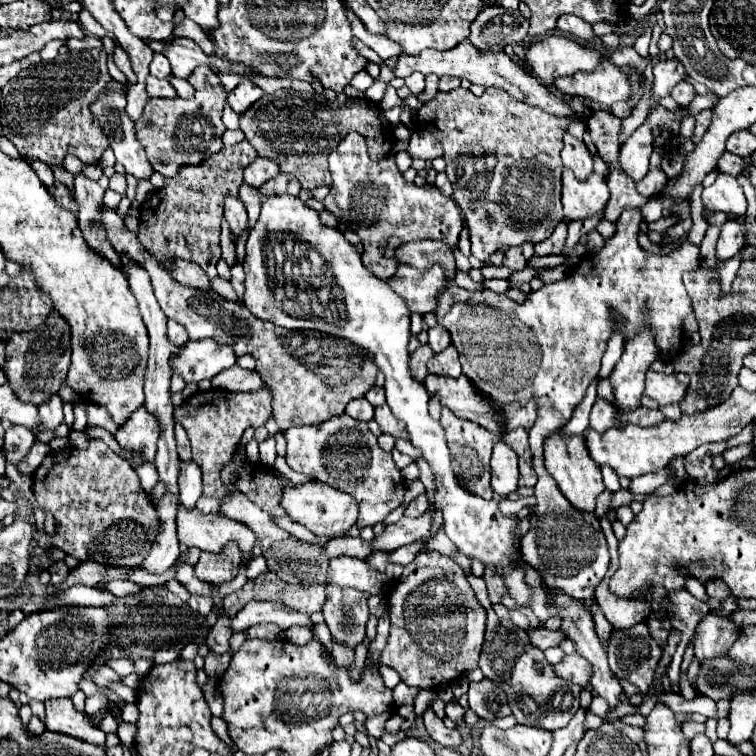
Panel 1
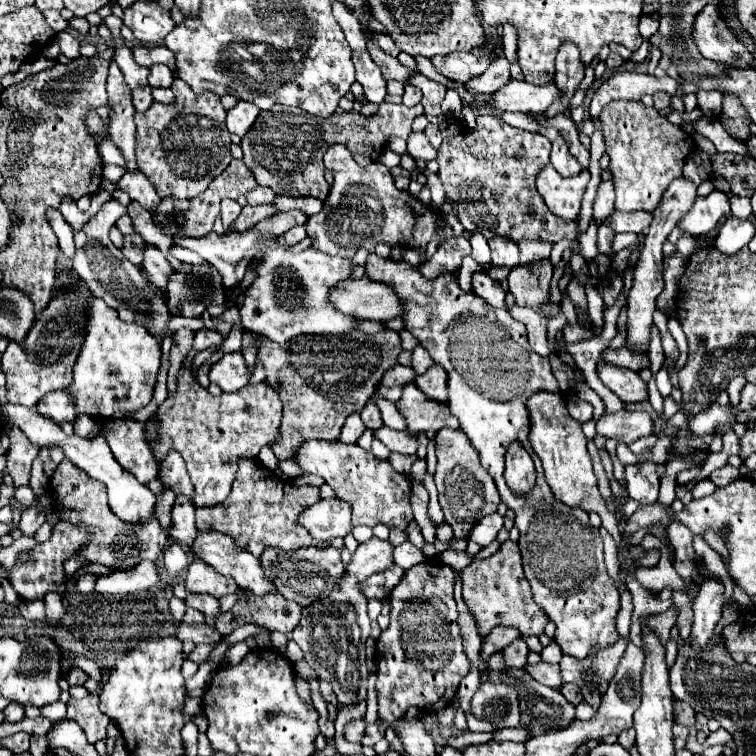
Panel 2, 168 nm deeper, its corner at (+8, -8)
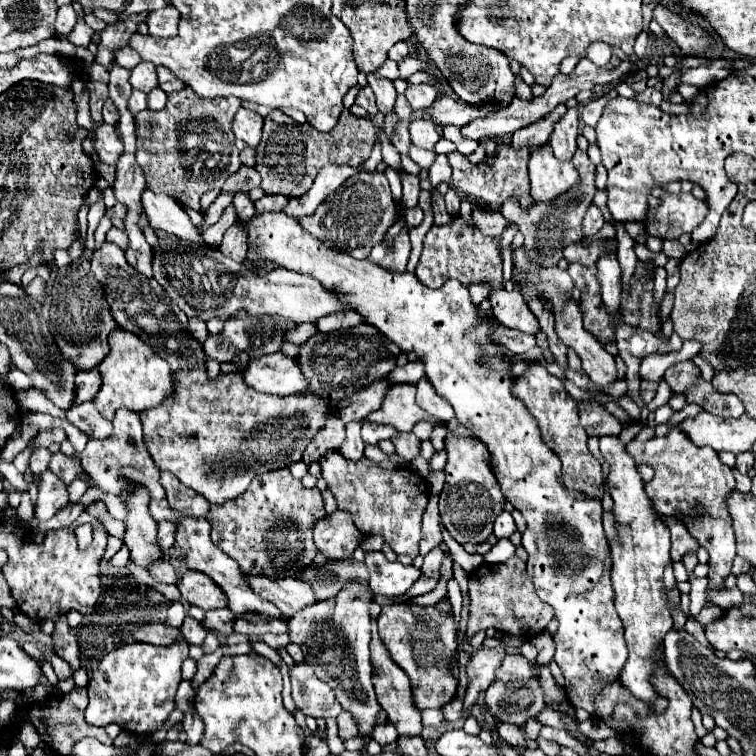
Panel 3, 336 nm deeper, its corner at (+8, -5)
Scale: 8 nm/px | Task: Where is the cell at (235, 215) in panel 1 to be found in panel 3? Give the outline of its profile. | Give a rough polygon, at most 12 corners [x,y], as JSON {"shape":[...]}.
{"shape":[[236,193],[232,205],[236,219],[250,221],[256,215],[246,193]]}

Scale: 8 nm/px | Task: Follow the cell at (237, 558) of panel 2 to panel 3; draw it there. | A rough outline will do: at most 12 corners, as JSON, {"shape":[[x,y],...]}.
{"shape":[[244,575],[286,617],[316,603],[312,587],[288,577]]}

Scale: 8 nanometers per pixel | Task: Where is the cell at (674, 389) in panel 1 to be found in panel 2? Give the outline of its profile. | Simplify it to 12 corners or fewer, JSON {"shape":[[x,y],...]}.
{"shape":[[598,362],[598,378],[622,402],[644,402],[638,372]]}

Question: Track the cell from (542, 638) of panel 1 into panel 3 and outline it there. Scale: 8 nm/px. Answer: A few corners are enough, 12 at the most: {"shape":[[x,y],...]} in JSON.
{"shape":[[478,649],[468,663],[462,719],[478,691],[488,689],[506,651]]}

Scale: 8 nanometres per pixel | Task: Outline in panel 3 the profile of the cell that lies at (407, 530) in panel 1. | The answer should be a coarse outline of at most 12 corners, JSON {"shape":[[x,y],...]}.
{"shape":[[370,585],[290,619],[290,641],[360,725],[376,723]]}

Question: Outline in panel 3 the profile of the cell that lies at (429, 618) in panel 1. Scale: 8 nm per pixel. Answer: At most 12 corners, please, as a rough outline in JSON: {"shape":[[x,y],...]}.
{"shape":[[382,607],[378,633],[422,711],[456,695],[454,611]]}

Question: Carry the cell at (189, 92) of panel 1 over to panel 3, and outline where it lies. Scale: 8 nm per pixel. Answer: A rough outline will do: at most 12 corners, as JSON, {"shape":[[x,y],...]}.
{"shape":[[158,87],[148,93],[148,109],[162,109],[168,95]]}

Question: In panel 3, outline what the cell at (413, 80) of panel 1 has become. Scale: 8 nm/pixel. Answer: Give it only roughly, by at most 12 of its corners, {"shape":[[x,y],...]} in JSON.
{"shape":[[408,85],[404,95],[412,109],[426,109],[438,91],[430,85]]}

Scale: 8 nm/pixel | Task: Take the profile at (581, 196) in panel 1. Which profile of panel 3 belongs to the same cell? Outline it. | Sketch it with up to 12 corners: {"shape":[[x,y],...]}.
{"shape":[[550,145],[532,151],[530,193],[552,201],[576,187],[572,163],[552,155]]}

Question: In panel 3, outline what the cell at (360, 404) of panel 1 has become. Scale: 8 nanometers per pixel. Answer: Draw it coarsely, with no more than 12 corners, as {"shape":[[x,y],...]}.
{"shape":[[360,421],[346,425],[346,441],[340,453],[358,461],[364,453]]}

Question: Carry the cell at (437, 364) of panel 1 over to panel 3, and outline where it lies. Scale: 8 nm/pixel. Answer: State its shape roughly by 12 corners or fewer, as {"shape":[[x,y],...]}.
{"shape":[[428,377],[418,383],[416,403],[432,417],[450,421],[452,405],[444,401]]}

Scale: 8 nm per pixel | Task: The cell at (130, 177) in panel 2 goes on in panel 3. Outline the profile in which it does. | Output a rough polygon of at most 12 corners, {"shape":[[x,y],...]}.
{"shape":[[144,189],[142,207],[154,229],[190,243],[200,231],[170,195]]}

